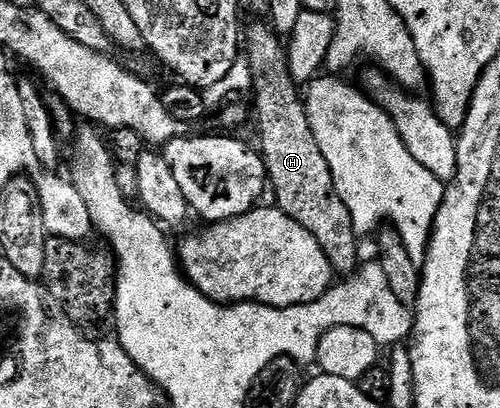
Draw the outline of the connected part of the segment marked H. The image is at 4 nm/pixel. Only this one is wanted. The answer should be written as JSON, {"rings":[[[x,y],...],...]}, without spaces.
{"rings":[[[251,23],[255,25],[246,26],[245,29],[245,55],[252,63],[252,71],[254,73],[254,88],[253,96],[255,95],[255,109],[253,111],[253,121],[259,124],[259,133],[263,136],[263,149],[261,148],[261,156],[265,167],[267,168],[267,180],[269,182],[270,192],[275,192],[277,200],[277,208],[285,215],[289,215],[289,219],[293,219],[297,223],[301,223],[301,227],[305,227],[305,231],[309,231],[317,239],[317,243],[321,243],[321,251],[325,251],[325,255],[329,259],[331,268],[339,275],[351,275],[358,270],[361,264],[359,258],[359,241],[355,228],[353,227],[353,219],[349,215],[349,207],[345,207],[345,203],[341,203],[341,195],[337,195],[337,187],[333,187],[333,175],[329,171],[329,163],[325,163],[325,155],[321,155],[321,146],[317,144],[317,139],[313,136],[313,127],[309,127],[309,119],[307,118],[307,107],[304,98],[301,96],[300,86],[297,84],[294,77],[291,76],[291,70],[287,68],[287,52],[285,45],[281,42],[280,34],[276,33],[270,24],[259,25],[263,23]]]}

